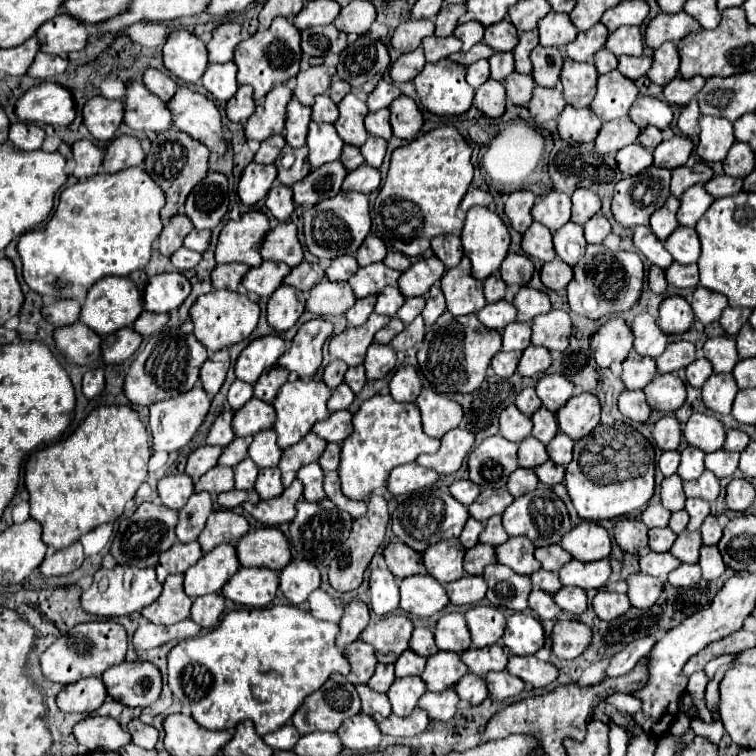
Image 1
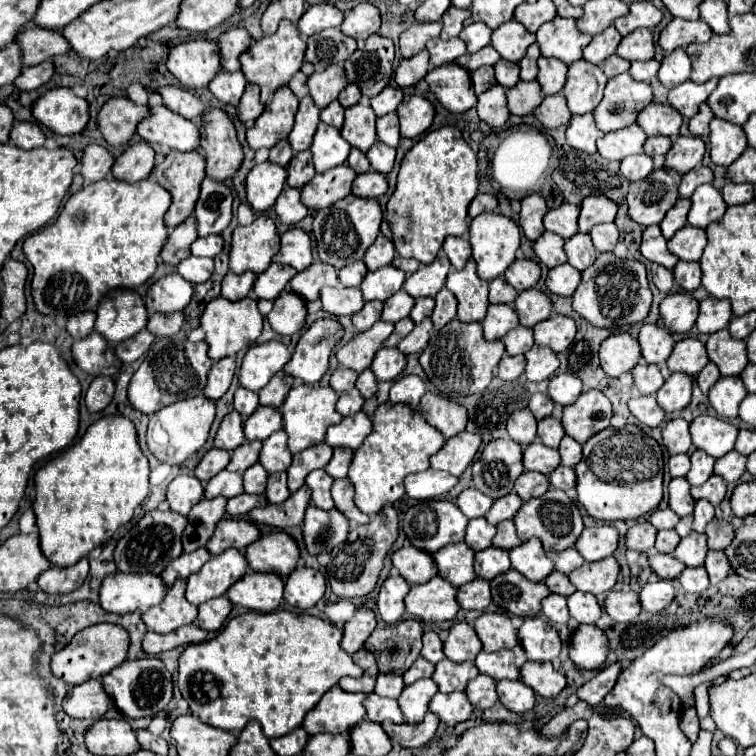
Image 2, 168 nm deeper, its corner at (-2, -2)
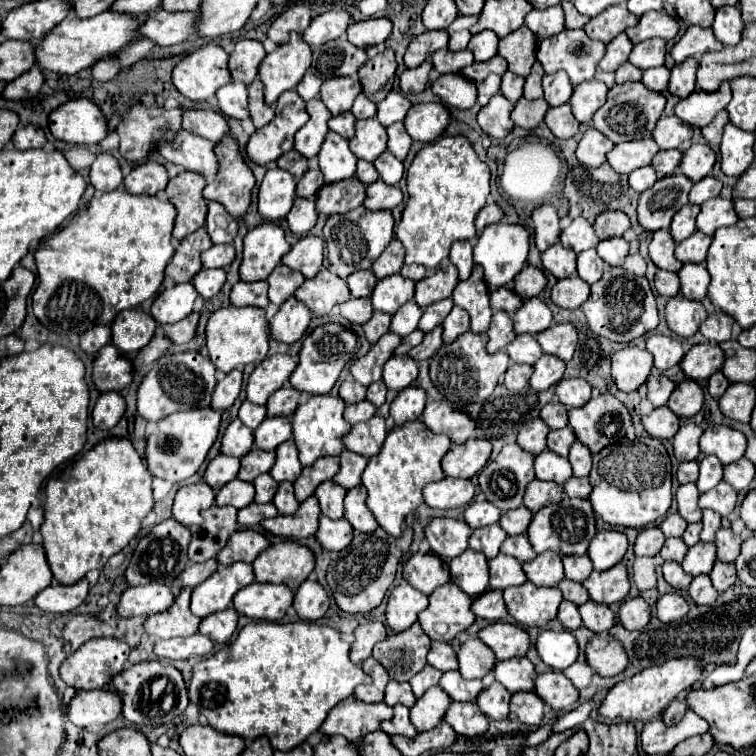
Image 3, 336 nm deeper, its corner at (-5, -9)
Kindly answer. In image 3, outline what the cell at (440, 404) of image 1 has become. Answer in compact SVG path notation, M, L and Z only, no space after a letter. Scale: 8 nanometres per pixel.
M429 402L421 414L421 420L425 422L425 426L435 432L435 434L447 434L455 444L463 444L467 442L471 436L473 436L473 430L475 430L475 422L465 414L465 412L459 412L459 410L453 410L447 402Z

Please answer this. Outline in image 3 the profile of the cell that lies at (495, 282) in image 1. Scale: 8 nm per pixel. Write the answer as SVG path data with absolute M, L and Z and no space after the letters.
M503 286L503 288L497 288L491 292L491 310L493 312L509 312L509 314L515 314L519 308L523 306L523 298L513 292L511 288Z

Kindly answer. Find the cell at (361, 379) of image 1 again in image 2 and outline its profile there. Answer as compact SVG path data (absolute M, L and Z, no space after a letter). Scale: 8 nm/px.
M364 369L356 379L356 389L362 393L364 399L370 399L376 393L376 377L370 369Z

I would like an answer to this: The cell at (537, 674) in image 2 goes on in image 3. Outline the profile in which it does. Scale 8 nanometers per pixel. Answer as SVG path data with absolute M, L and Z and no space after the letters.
M545 672L535 678L535 692L553 708L565 710L579 700L579 690L565 678L563 672Z

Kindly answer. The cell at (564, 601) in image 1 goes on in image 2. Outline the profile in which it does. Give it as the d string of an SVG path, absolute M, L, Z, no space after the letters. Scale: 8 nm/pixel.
M576 591L568 597L568 609L578 623L596 623L602 615L602 609L592 593Z

